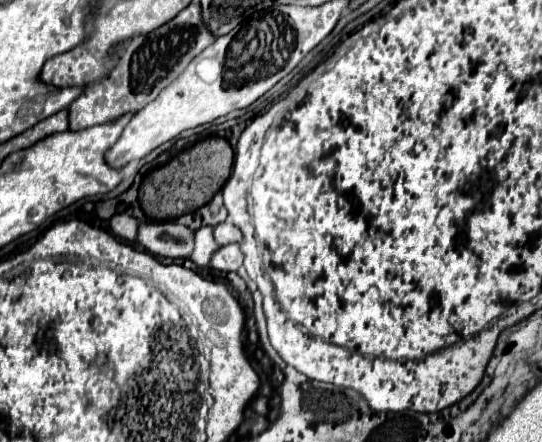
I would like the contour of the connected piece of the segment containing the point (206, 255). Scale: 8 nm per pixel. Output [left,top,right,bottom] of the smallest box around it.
[192,226,218,270]

